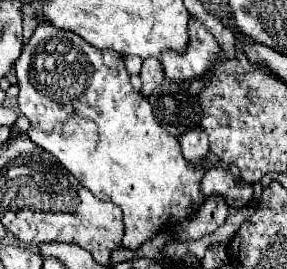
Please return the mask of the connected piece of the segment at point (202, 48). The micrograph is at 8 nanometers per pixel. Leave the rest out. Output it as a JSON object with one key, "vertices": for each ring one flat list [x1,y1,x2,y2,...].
{"vertices":[[190,19,190,45,184,55,164,53,162,65,164,75,172,81,196,81,206,75,210,65,214,65,222,55,222,47,214,35,196,19]]}

